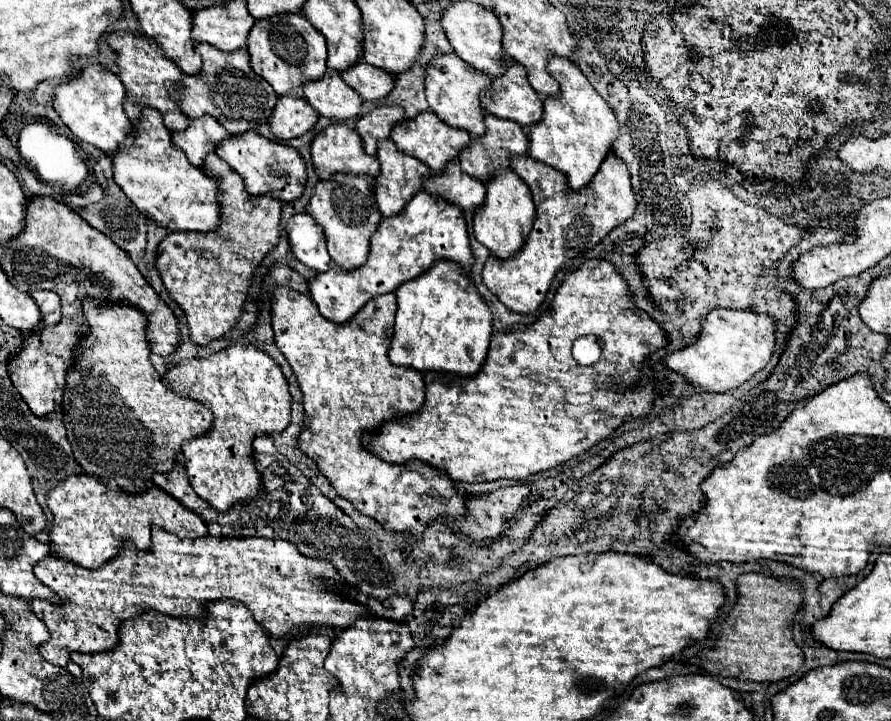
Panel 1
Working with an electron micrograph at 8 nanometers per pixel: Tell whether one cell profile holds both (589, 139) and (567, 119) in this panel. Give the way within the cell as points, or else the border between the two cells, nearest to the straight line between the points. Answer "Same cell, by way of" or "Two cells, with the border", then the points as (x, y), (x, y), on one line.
Same cell, by way of (572, 123)

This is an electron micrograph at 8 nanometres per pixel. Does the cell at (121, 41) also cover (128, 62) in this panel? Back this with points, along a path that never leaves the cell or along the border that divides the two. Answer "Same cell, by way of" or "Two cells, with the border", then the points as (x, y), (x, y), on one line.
Same cell, by way of (131, 57)

